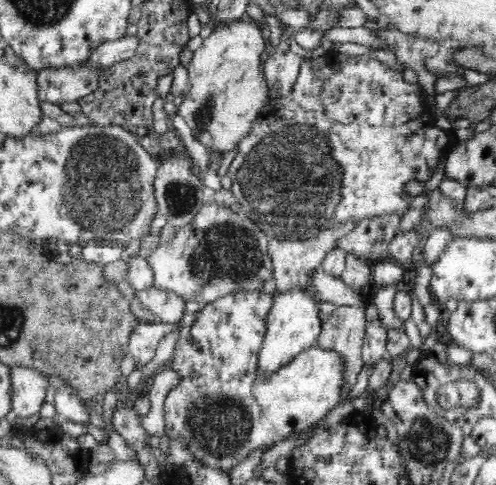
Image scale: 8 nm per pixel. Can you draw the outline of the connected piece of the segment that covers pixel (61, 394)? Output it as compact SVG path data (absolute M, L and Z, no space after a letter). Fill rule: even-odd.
M47 375L48 387L45 402L51 403L59 415L75 423L90 423L90 414L86 404L75 394L75 391L55 375Z

